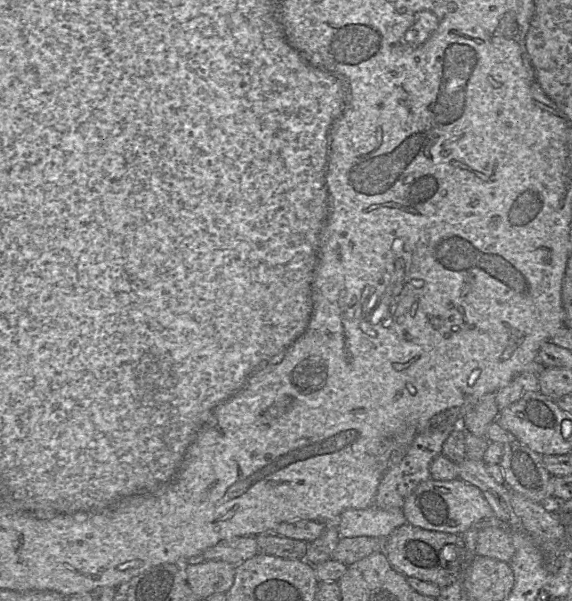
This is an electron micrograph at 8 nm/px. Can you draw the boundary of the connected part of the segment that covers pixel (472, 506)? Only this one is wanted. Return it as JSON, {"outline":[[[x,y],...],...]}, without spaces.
{"outline":[[[429,478],[427,481],[421,482],[406,498],[402,509],[407,523],[413,526],[426,530],[455,534],[462,534],[474,524],[482,521],[483,519],[494,516],[494,512],[483,496],[481,490],[460,478],[449,481],[440,481]]]}

